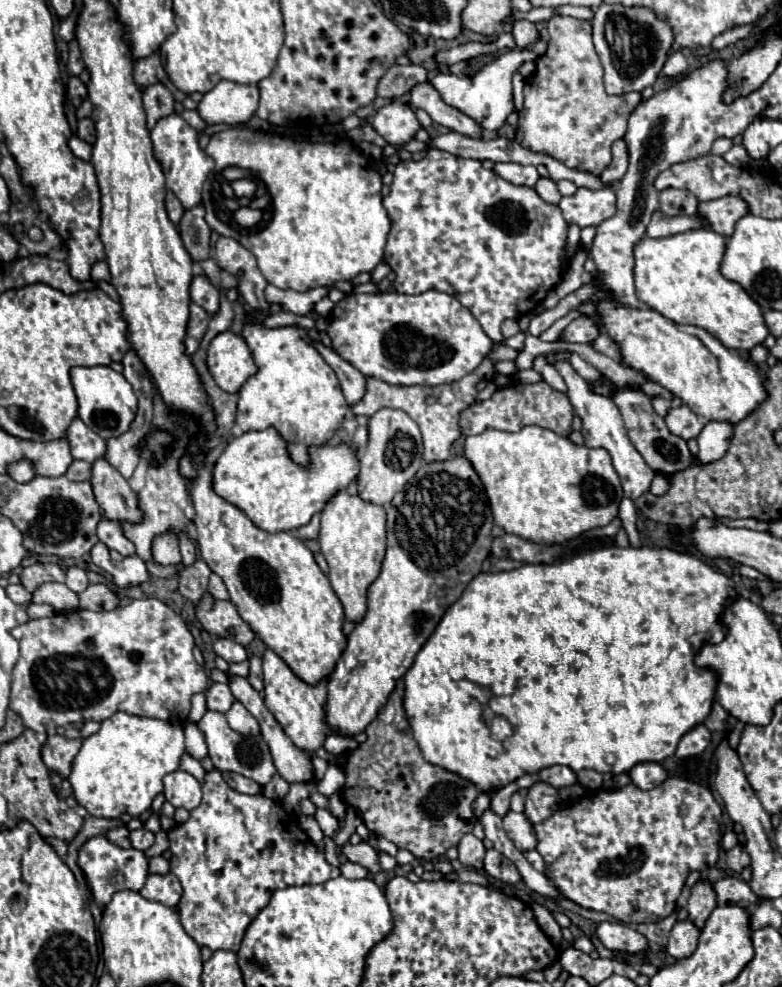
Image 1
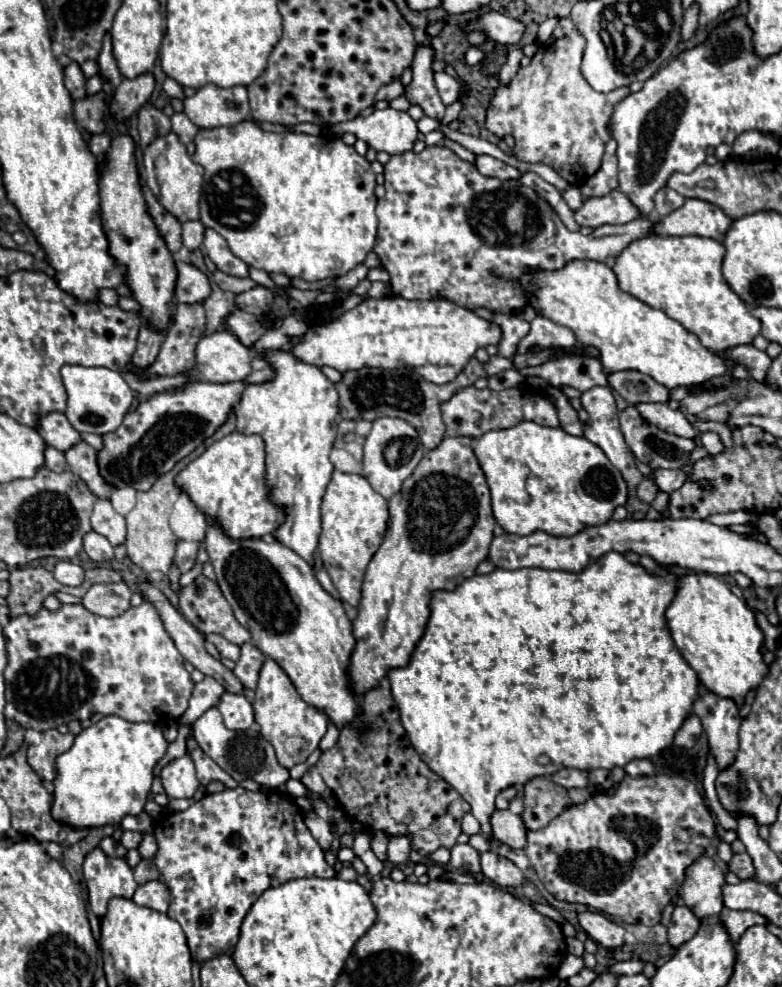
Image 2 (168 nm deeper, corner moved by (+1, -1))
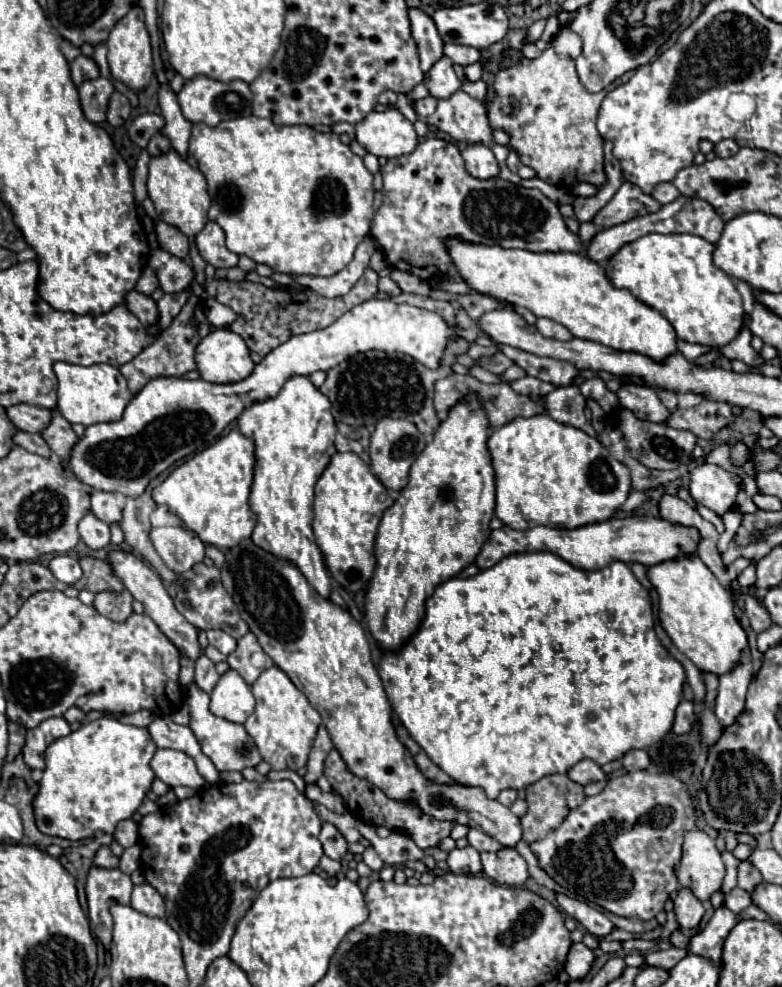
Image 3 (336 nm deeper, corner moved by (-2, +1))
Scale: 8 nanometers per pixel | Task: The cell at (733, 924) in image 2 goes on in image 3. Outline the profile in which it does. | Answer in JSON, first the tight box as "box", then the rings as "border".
{"box":[689,907,739,963],"border":[[[727,907],[715,909],[713,917],[703,927],[703,931],[689,939],[689,953],[695,953],[699,957],[707,957],[707,959],[719,963],[723,941],[727,939],[729,931],[737,925],[737,921],[739,921],[737,913],[729,911]]]}

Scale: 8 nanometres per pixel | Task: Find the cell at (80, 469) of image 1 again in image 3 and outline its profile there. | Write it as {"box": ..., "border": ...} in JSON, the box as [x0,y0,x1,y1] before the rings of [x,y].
{"box":[13,429,51,457],"border":[[[17,429],[13,441],[15,441],[15,445],[27,449],[29,453],[37,453],[37,455],[41,455],[41,457],[51,457],[51,451],[49,451],[47,443],[45,443],[43,437],[37,435],[37,433],[27,433],[27,431]]]}

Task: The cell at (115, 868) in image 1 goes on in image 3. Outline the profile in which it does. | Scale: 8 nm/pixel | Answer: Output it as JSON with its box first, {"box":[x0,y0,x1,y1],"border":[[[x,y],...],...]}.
{"box":[85,867,133,965],"border":[[[91,867],[85,891],[90,928],[97,935],[97,939],[103,943],[103,947],[107,949],[105,963],[109,965],[109,961],[111,961],[109,943],[111,943],[111,929],[113,929],[113,919],[111,919],[109,907],[115,903],[129,905],[133,883],[131,883],[129,875],[121,873],[119,869]]]}

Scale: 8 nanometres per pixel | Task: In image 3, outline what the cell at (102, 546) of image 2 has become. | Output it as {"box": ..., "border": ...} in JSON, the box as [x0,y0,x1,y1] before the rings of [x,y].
{"box":[79,513,109,549],"border":[[[87,513],[79,521],[79,535],[91,549],[101,549],[109,545],[109,525],[99,521],[99,517],[95,517],[93,513]]]}

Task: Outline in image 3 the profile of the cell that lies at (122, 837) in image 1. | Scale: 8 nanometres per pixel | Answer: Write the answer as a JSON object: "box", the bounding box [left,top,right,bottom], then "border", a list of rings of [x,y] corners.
{"box":[93,847,119,869],"border":[[[101,847],[95,855],[95,861],[93,861],[95,867],[103,867],[103,869],[115,869],[119,865],[119,859],[111,853],[109,847]]]}

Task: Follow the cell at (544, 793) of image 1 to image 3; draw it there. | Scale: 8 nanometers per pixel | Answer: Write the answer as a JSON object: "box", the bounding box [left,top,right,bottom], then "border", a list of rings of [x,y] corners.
{"box":[521,775,585,843],"border":[[[547,775],[533,785],[527,787],[527,813],[521,817],[521,827],[523,827],[523,841],[535,843],[543,839],[551,829],[557,829],[567,813],[575,807],[579,807],[585,801],[585,791],[583,785],[571,781],[567,775]]]}

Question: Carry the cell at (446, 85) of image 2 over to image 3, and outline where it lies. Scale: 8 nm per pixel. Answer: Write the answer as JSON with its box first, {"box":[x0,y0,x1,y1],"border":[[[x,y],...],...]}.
{"box":[425,57,459,99],"border":[[[441,57],[431,69],[429,69],[429,77],[425,81],[429,93],[437,99],[447,99],[451,97],[457,89],[459,89],[459,79],[455,75],[455,71],[451,69],[451,59],[449,57]]]}

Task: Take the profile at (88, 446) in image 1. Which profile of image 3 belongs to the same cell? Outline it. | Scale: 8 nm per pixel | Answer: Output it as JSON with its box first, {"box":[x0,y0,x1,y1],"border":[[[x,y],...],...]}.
{"box":[7,403,51,433],"border":[[[19,403],[19,405],[11,405],[7,411],[7,419],[21,431],[27,433],[41,433],[51,419],[51,409],[43,409],[43,407],[35,407],[35,405],[27,405],[27,403]]]}

